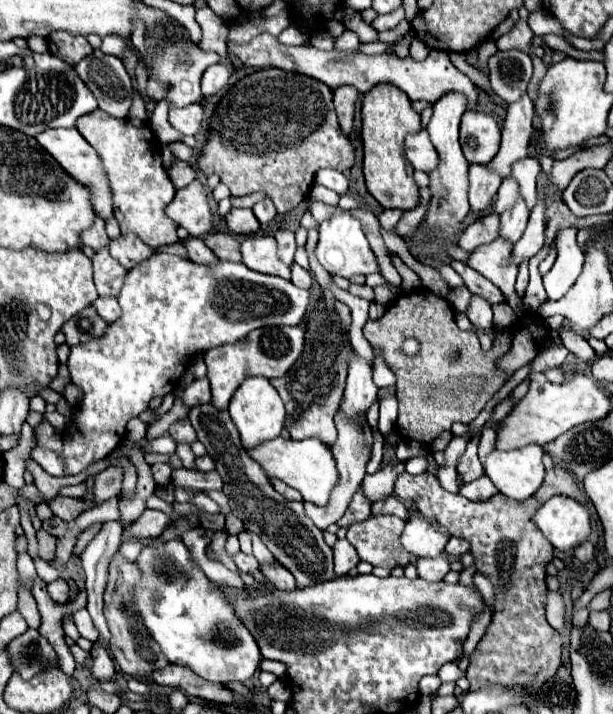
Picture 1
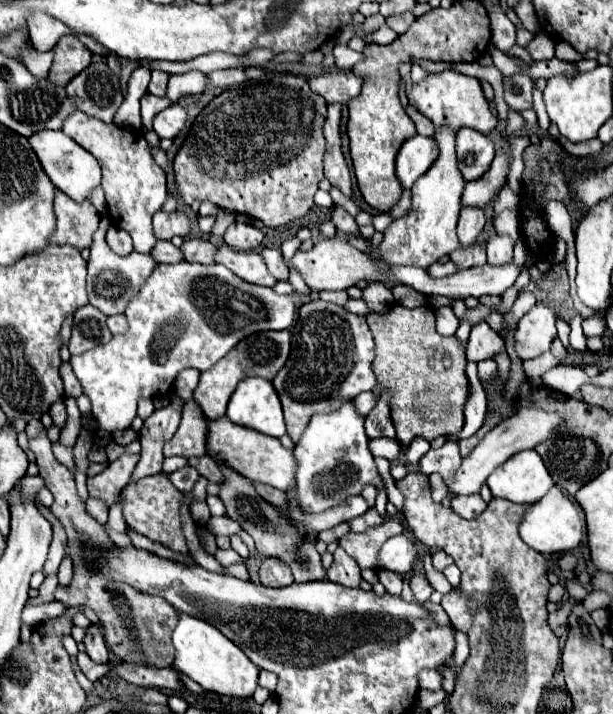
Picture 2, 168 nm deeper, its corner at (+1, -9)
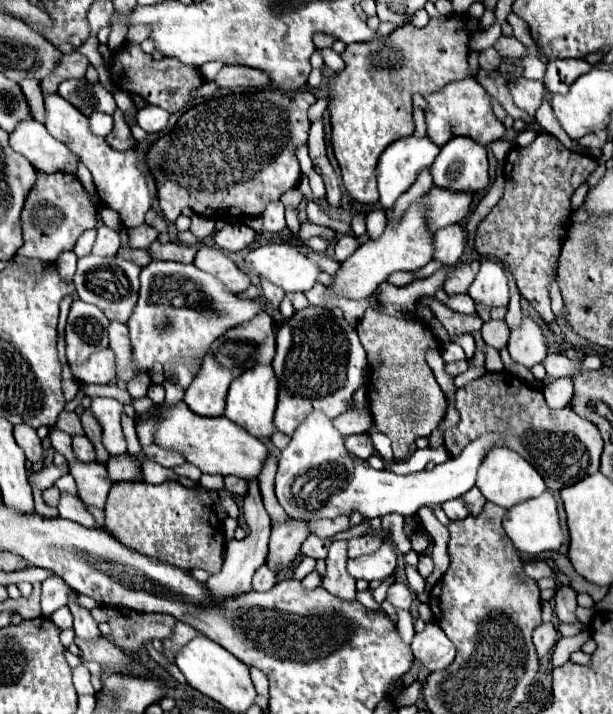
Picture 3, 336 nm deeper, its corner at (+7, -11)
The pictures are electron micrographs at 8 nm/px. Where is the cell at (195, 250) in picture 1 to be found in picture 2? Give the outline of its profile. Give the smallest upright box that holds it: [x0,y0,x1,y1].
[152,241,186,263]

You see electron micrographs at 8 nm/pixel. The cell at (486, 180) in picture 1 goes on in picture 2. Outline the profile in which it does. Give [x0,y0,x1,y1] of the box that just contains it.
[458,207,486,247]

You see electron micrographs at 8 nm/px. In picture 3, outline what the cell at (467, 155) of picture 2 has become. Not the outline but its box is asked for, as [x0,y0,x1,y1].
[430,137,490,193]

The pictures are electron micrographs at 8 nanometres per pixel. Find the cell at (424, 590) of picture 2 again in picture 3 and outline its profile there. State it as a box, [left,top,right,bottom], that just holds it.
[386,581,412,609]

